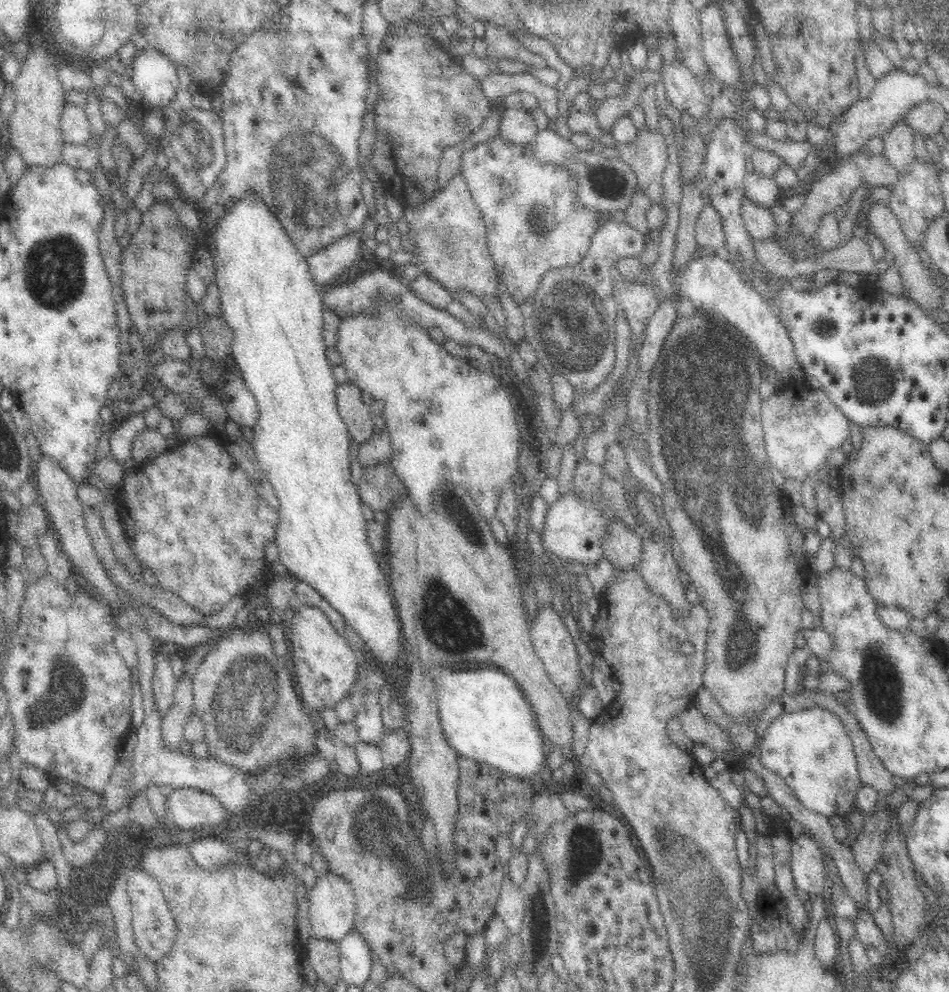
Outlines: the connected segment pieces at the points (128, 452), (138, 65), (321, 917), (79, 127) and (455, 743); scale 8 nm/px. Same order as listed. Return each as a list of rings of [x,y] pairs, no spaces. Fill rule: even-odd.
[[[143,413],[123,418],[120,428],[116,428],[116,430],[111,428],[108,458],[113,458],[122,468],[125,468],[133,460],[135,438],[144,430],[146,430],[146,424]]]
[[[146,46],[129,63],[131,80],[142,94],[147,109],[161,112],[168,107],[179,87],[177,67],[168,56]]]
[[[326,871],[324,876],[317,877],[314,886],[308,890],[308,918],[310,920],[310,936],[318,940],[340,942],[350,931],[354,930],[355,896],[354,889],[343,876]]]
[[[67,102],[64,105],[59,121],[62,140],[85,145],[92,138],[92,132],[84,113],[84,105]]]
[[[498,668],[438,674],[434,693],[442,735],[459,757],[486,763],[522,779],[545,766],[547,748],[532,709],[521,688]]]

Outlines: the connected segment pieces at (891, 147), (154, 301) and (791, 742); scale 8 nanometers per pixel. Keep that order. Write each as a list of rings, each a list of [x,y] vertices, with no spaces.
[[[902,120],[883,135],[883,153],[898,172],[904,172],[904,168],[910,166],[915,158],[913,134],[912,128]]]
[[[162,199],[160,201],[142,213],[138,230],[131,236],[128,245],[121,248],[120,254],[124,303],[148,352],[172,328],[177,326],[184,331],[186,272],[192,260],[192,256],[183,256],[182,229],[176,214],[170,206],[162,203]]]
[[[814,706],[786,713],[774,719],[766,734],[758,742],[758,759],[767,771],[774,772],[784,780],[803,807],[828,818],[852,814],[859,810],[857,792],[863,785],[859,777],[859,768],[853,742],[840,717],[831,710]]]

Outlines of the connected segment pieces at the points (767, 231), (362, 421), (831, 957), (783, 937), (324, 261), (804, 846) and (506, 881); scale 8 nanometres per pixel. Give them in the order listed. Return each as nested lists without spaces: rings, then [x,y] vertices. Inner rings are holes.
[[[743,194],[741,201],[741,218],[746,231],[755,240],[764,240],[768,236],[775,235],[775,219],[771,212],[772,207],[762,207],[752,203],[746,195]]]
[[[339,383],[334,390],[336,408],[348,431],[351,442],[358,445],[370,440],[377,428],[370,417],[369,407],[362,401],[360,389],[350,383]]]
[[[830,917],[822,919],[814,937],[814,952],[820,964],[835,970],[839,964],[839,936]]]
[[[777,889],[773,896],[757,897],[757,919],[751,923],[753,952],[770,954],[776,951],[796,952],[802,935],[794,933],[788,925],[785,897]]]
[[[360,232],[337,240],[307,258],[310,276],[319,288],[331,286],[354,260],[365,254]]]
[[[805,834],[790,839],[790,874],[794,888],[810,897],[827,892],[828,876],[824,872],[825,855],[818,845]]]
[[[506,874],[501,882],[499,899],[495,908],[510,933],[518,933],[523,918],[523,894],[520,884],[512,882]]]

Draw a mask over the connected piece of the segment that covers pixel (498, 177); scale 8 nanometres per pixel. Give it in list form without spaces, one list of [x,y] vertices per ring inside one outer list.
[[[496,136],[465,152],[461,160],[462,174],[470,186],[470,193],[481,214],[487,234],[487,245],[501,279],[510,296],[520,305],[533,298],[544,273],[550,269],[576,264],[586,256],[590,238],[598,226],[608,221],[607,214],[585,208],[577,198],[576,179],[568,169],[541,165],[534,159],[530,145],[515,145]]]

